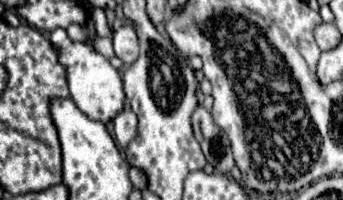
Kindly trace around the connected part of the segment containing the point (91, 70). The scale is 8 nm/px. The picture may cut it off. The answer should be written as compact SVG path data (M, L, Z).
M57 28L49 36L49 41L54 45L58 45L62 51L62 59L64 61L72 61L72 63L64 63L66 73L68 73L68 87L70 87L70 95L72 101L76 103L76 107L92 121L100 121L100 123L110 123L120 111L124 111L126 105L126 95L122 89L122 79L120 73L100 55L96 53L90 45L86 43L74 43L68 39L66 30Z

